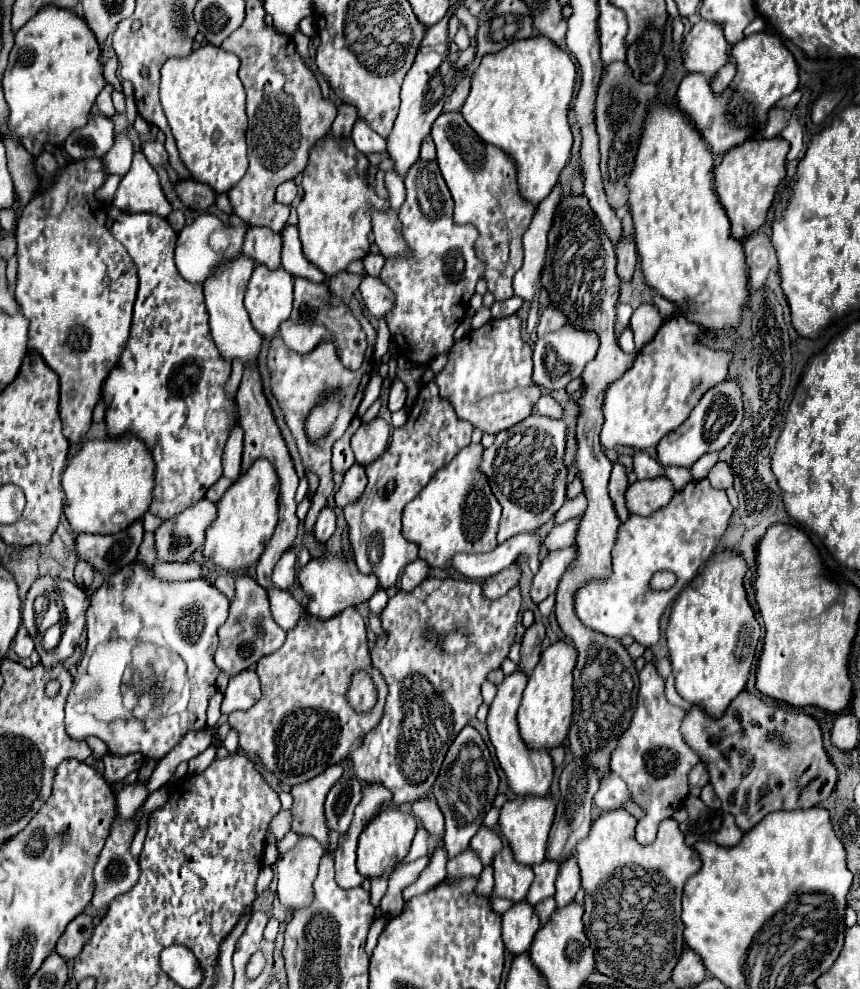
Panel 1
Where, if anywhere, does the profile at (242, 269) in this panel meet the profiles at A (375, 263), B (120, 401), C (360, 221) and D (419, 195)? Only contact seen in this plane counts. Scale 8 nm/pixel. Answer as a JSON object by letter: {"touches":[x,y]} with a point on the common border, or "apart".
{"A":"apart","B":{"touches":[209,328]},"C":"apart","D":"apart"}

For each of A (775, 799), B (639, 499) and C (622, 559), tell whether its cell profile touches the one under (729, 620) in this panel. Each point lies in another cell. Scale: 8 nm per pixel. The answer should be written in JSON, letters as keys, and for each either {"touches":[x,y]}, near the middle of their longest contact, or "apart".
{"A":{"touches":[723,713]},"B":"apart","C":{"touches":[693,577]}}

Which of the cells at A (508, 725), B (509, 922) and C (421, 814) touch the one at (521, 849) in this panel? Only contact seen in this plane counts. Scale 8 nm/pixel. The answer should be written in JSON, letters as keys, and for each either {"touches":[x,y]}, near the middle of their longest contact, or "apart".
{"A":{"touches":[534,794]},"B":"apart","C":"apart"}

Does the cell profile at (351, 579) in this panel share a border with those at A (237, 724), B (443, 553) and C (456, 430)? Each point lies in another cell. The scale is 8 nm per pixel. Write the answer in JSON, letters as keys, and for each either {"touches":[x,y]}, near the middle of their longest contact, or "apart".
{"A":{"touches":[327,617]},"B":"apart","C":{"touches":[365,573]}}

